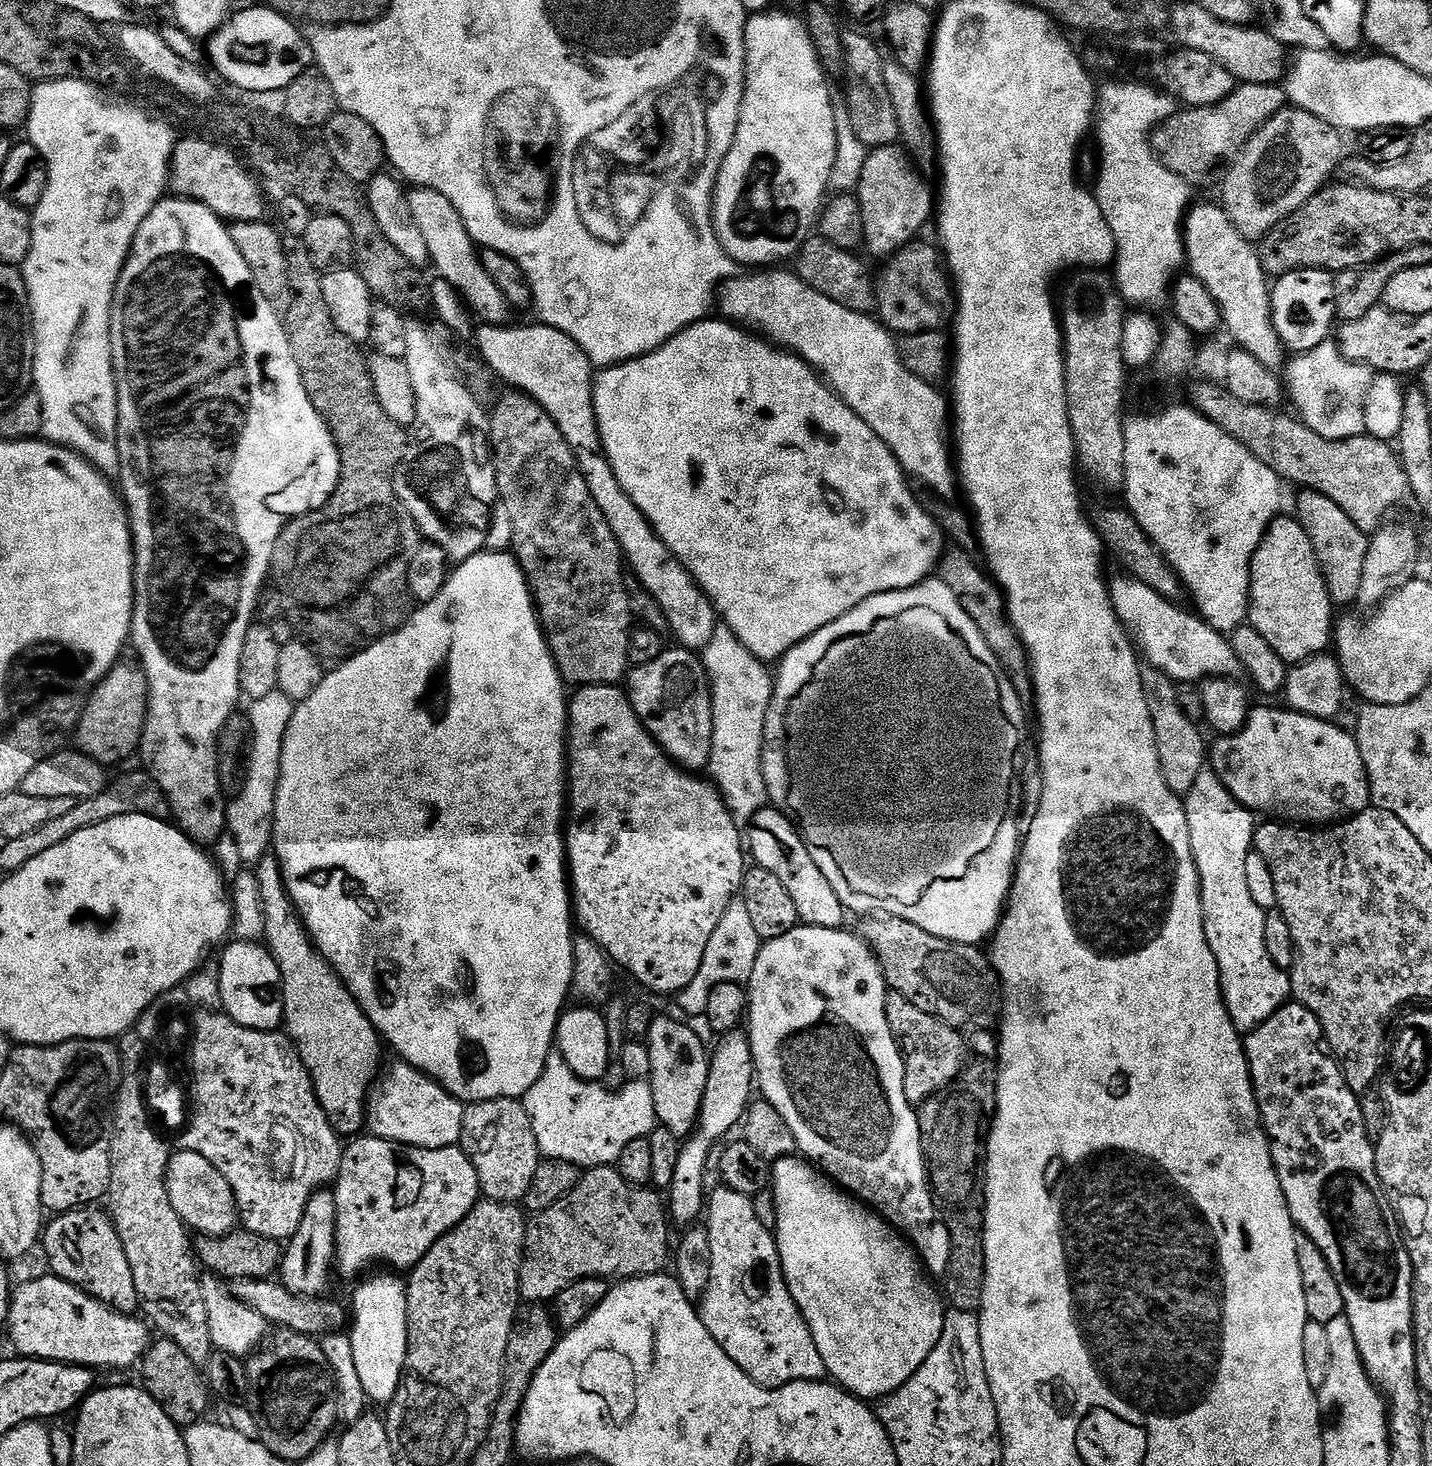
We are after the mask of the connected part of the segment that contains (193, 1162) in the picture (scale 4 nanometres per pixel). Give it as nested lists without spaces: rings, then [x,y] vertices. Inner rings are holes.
[[[183,1150],[173,1151],[168,1157],[166,1190],[170,1194],[174,1210],[178,1210],[185,1225],[193,1233],[223,1238],[237,1231],[238,1213],[234,1190],[230,1190],[230,1182],[226,1182],[226,1178],[222,1178],[216,1167],[206,1162],[206,1158],[202,1158],[202,1154]]]

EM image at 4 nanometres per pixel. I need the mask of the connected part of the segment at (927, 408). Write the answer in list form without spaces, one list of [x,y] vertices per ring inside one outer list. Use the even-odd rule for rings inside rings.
[[[756,270],[748,274],[752,276],[738,274],[724,283],[718,292],[719,315],[769,342],[783,346],[815,368],[844,404],[850,406],[850,410],[854,410],[854,414],[858,414],[858,418],[862,418],[862,422],[866,422],[866,426],[870,426],[870,430],[874,430],[882,442],[886,442],[909,477],[917,476],[929,488],[929,493],[952,498],[958,492],[958,472],[950,447],[950,404],[945,393],[943,396],[939,387],[927,384],[906,370],[893,333],[879,319],[862,312],[852,312],[846,306],[838,306],[838,302],[826,298],[826,294],[818,294],[818,290],[810,287],[795,271],[776,271],[780,270]]]

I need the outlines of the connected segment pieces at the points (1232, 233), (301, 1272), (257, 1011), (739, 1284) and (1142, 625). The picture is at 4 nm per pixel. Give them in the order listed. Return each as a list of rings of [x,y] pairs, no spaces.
[[[1200,204],[1189,207],[1184,217],[1184,251],[1186,253],[1186,268],[1191,275],[1197,276],[1210,290],[1214,302],[1220,308],[1222,328],[1233,340],[1235,347],[1246,354],[1254,354],[1262,366],[1273,370],[1280,370],[1286,364],[1286,349],[1284,343],[1278,338],[1278,330],[1272,321],[1272,293],[1270,280],[1264,267],[1260,264],[1259,251],[1254,247],[1253,241],[1247,240],[1230,222],[1230,218],[1224,213],[1223,207],[1216,204]]]
[[[317,1190],[306,1204],[306,1214],[292,1239],[287,1241],[284,1262],[279,1275],[284,1287],[301,1298],[320,1298],[334,1277],[336,1262],[336,1194],[332,1190]]]
[[[232,942],[223,949],[224,957],[218,965],[222,1008],[231,1020],[238,1022],[238,1026],[275,1032],[284,1023],[284,1005],[279,995],[268,989],[268,980],[264,977],[265,953],[256,952],[256,948],[252,942]]]
[[[725,1186],[717,1187],[713,1192],[711,1189],[706,1200],[712,1261],[710,1286],[698,1304],[706,1330],[734,1363],[763,1388],[781,1388],[799,1380],[824,1380],[822,1354],[818,1354],[810,1326],[806,1326],[786,1286],[773,1229],[758,1222],[752,1197]]]
[[[1127,574],[1121,576],[1121,580],[1113,579],[1110,584],[1112,605],[1135,647],[1151,667],[1162,670],[1177,682],[1241,675],[1238,654],[1234,654],[1231,639],[1221,629],[1211,628],[1195,611],[1179,608],[1179,603],[1162,598],[1142,581]]]

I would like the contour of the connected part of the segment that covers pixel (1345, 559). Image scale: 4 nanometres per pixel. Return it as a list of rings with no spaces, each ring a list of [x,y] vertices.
[[[1300,488],[1297,493],[1294,516],[1299,520],[1302,530],[1306,530],[1306,538],[1310,538],[1310,546],[1314,546],[1316,561],[1320,573],[1324,576],[1326,590],[1333,605],[1355,605],[1356,595],[1362,586],[1362,565],[1366,562],[1369,537],[1358,526],[1354,526],[1350,514],[1346,514],[1346,510],[1338,506],[1338,502],[1326,498],[1326,494],[1309,488]]]

